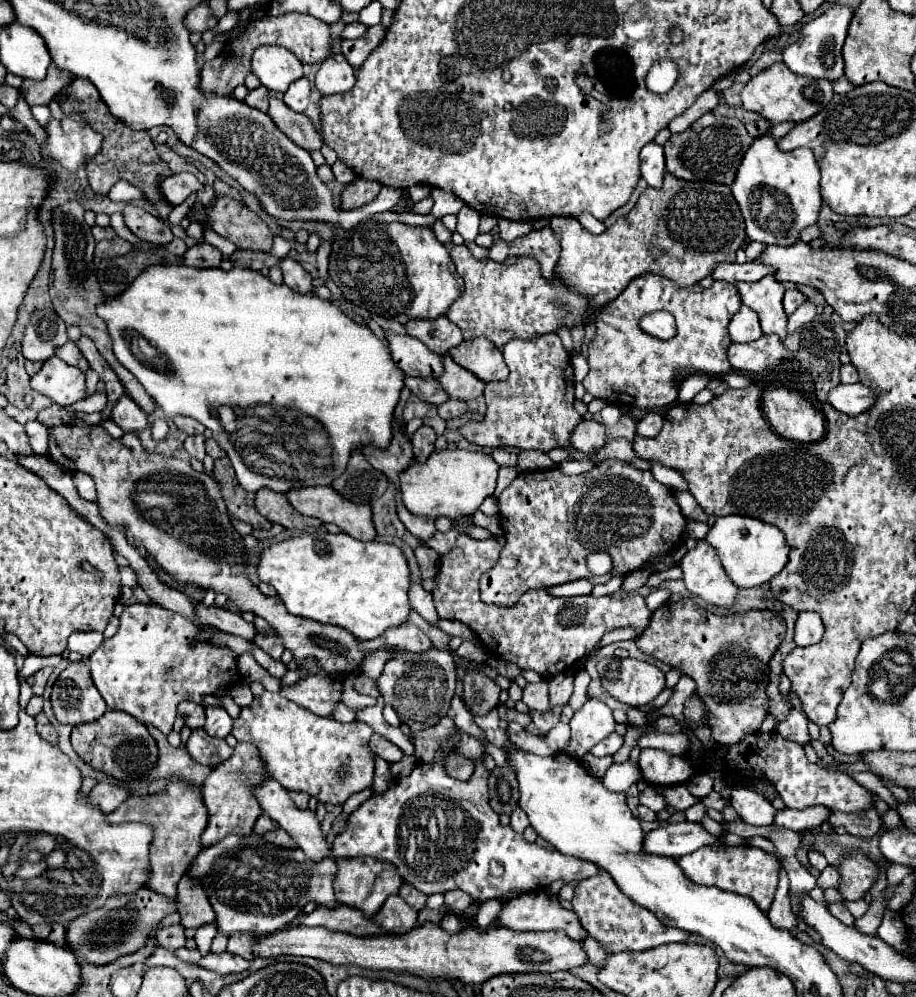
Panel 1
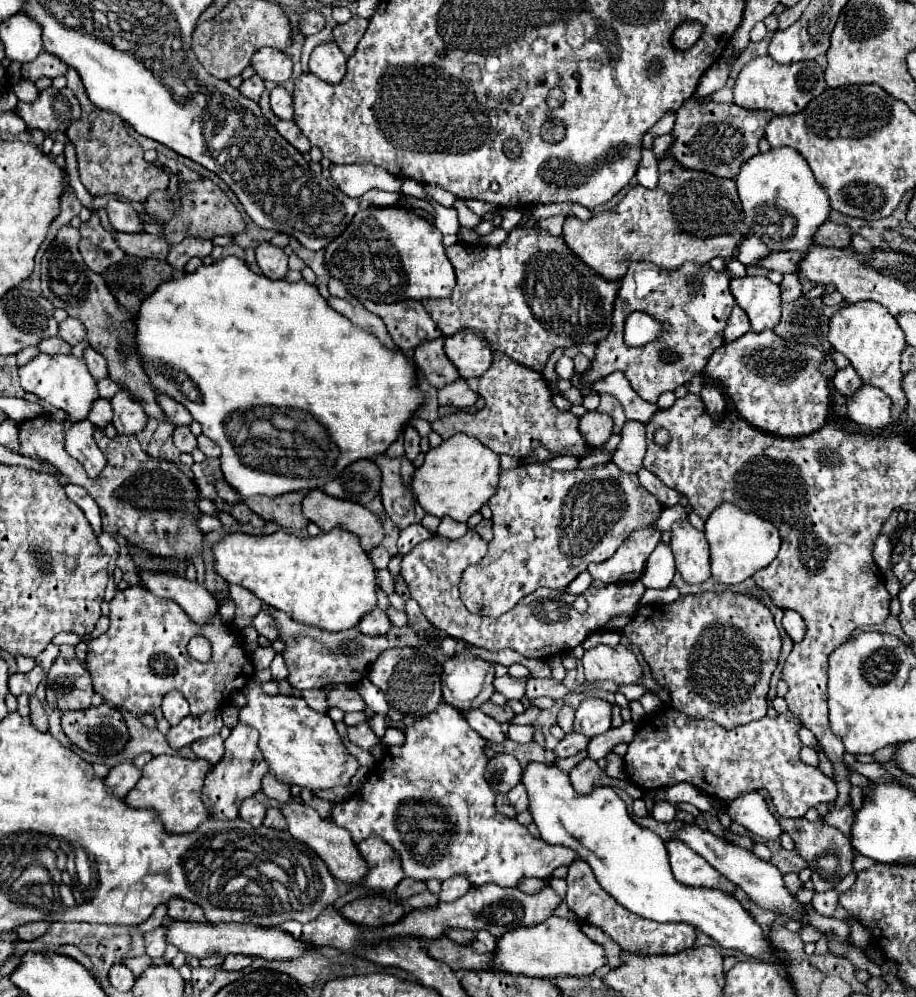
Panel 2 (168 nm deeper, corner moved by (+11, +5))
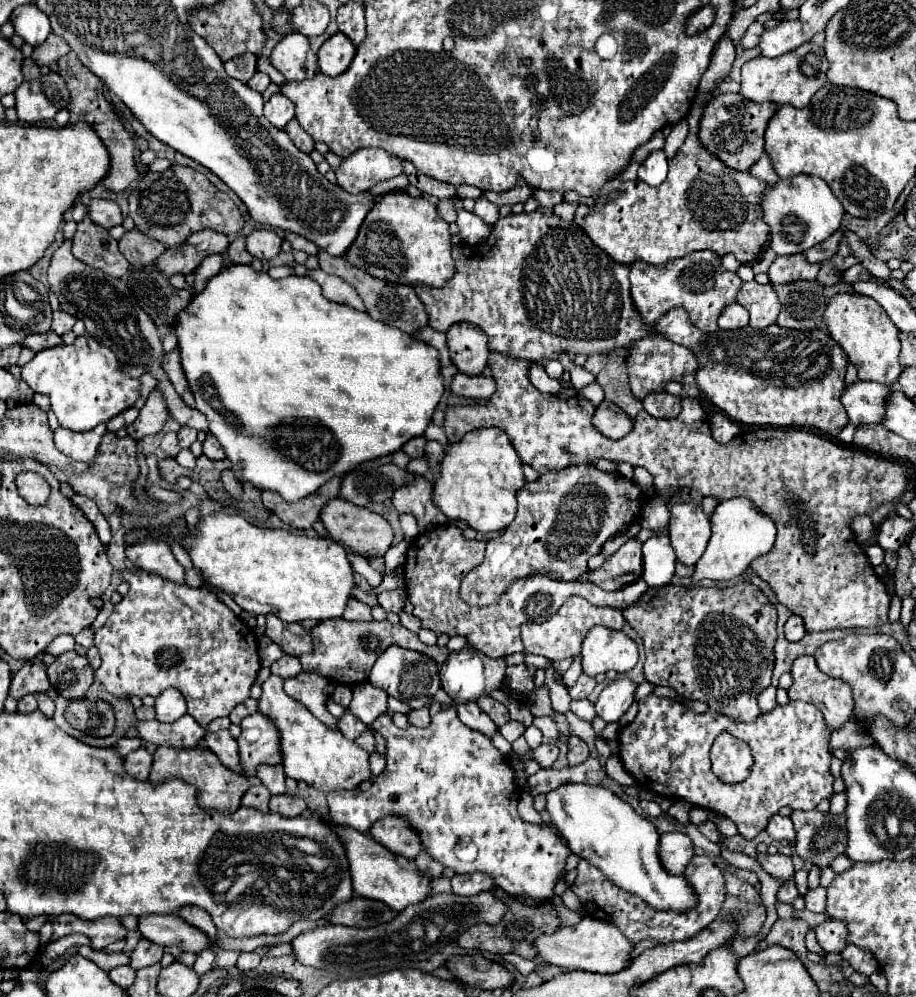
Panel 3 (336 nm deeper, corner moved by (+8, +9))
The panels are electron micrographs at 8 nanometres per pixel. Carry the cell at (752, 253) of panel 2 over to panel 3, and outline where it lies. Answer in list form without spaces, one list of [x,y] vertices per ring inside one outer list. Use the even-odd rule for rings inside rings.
[[[801,254],[777,256],[769,268],[769,278],[773,284],[785,286],[797,280],[815,280],[819,272],[819,264],[809,264]]]

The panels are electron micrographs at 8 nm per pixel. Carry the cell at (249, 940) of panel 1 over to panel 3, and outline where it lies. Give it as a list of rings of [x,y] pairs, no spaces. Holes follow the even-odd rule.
[[[207,949],[203,950],[203,952],[200,952],[196,956],[197,959],[193,969],[199,976],[202,976],[211,970],[215,961],[215,953],[212,949]]]

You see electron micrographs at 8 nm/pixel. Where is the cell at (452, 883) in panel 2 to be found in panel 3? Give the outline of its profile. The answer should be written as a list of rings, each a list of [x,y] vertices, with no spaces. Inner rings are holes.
[[[455,874],[451,878],[451,886],[457,896],[473,896],[483,888],[491,888],[495,884],[485,874]]]

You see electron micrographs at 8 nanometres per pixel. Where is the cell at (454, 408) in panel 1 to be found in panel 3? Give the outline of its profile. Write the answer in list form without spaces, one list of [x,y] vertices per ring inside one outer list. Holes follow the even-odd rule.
[[[457,372],[451,382],[451,394],[471,398],[471,400],[487,400],[493,396],[493,378],[491,376],[467,376]]]

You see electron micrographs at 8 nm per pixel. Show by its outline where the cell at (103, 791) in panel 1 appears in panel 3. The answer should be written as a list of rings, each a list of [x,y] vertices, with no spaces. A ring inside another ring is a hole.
[[[137,748],[135,752],[125,756],[125,772],[135,780],[147,780],[151,762],[153,762],[151,752],[145,748]]]

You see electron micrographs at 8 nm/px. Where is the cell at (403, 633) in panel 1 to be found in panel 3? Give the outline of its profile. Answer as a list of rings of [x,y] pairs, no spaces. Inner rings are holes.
[[[353,598],[353,602],[349,602],[349,610],[345,610],[345,620],[357,620],[357,622],[371,622],[373,614],[371,614],[371,606],[359,602],[357,598]]]

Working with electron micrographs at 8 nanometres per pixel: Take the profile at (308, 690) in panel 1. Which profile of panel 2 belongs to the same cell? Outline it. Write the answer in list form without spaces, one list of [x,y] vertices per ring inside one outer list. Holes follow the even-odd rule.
[[[328,686],[324,688],[328,694],[328,704],[338,706],[344,712],[364,712],[366,702],[358,694],[354,686]]]

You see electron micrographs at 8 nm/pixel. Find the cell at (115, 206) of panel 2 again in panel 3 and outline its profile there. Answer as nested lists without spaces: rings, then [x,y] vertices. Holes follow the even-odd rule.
[[[93,200],[89,206],[89,216],[93,216],[93,222],[101,224],[107,230],[123,224],[121,208],[113,200]]]

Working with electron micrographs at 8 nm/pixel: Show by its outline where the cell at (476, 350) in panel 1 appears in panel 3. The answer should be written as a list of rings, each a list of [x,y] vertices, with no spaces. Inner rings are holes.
[[[453,324],[447,330],[447,348],[459,372],[479,376],[487,366],[487,334],[471,324]]]

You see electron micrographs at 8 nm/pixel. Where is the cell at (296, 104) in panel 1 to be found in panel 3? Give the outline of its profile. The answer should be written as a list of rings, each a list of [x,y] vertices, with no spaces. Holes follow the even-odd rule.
[[[277,92],[265,102],[265,118],[277,128],[285,128],[285,124],[295,118],[295,104]]]

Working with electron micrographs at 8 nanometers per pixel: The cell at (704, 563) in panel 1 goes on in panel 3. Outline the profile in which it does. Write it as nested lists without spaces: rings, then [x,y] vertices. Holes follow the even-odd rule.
[[[673,504],[669,536],[677,560],[685,566],[695,566],[711,538],[711,522],[699,504]]]

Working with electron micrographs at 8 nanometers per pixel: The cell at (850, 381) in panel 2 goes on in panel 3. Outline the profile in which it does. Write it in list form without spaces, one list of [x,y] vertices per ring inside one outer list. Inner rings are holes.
[[[865,380],[845,384],[841,392],[841,404],[847,410],[849,424],[837,436],[841,444],[851,444],[859,426],[881,422],[883,400],[885,400],[885,394],[889,394],[889,390],[893,388],[881,386],[877,382],[865,382]]]

